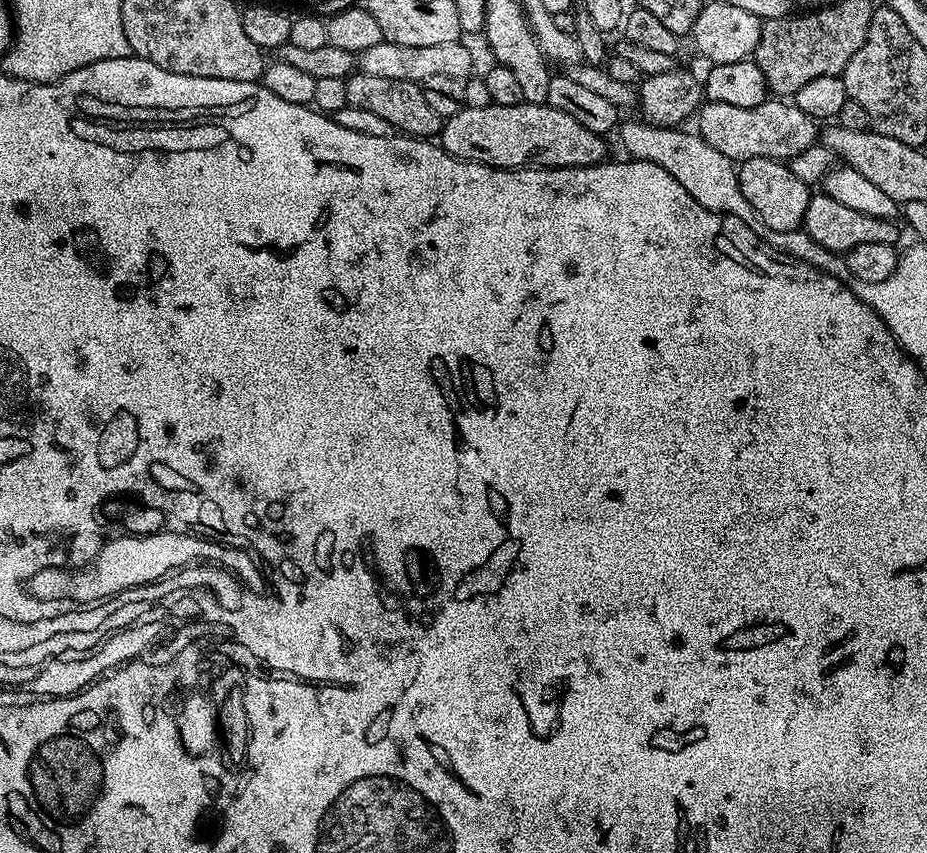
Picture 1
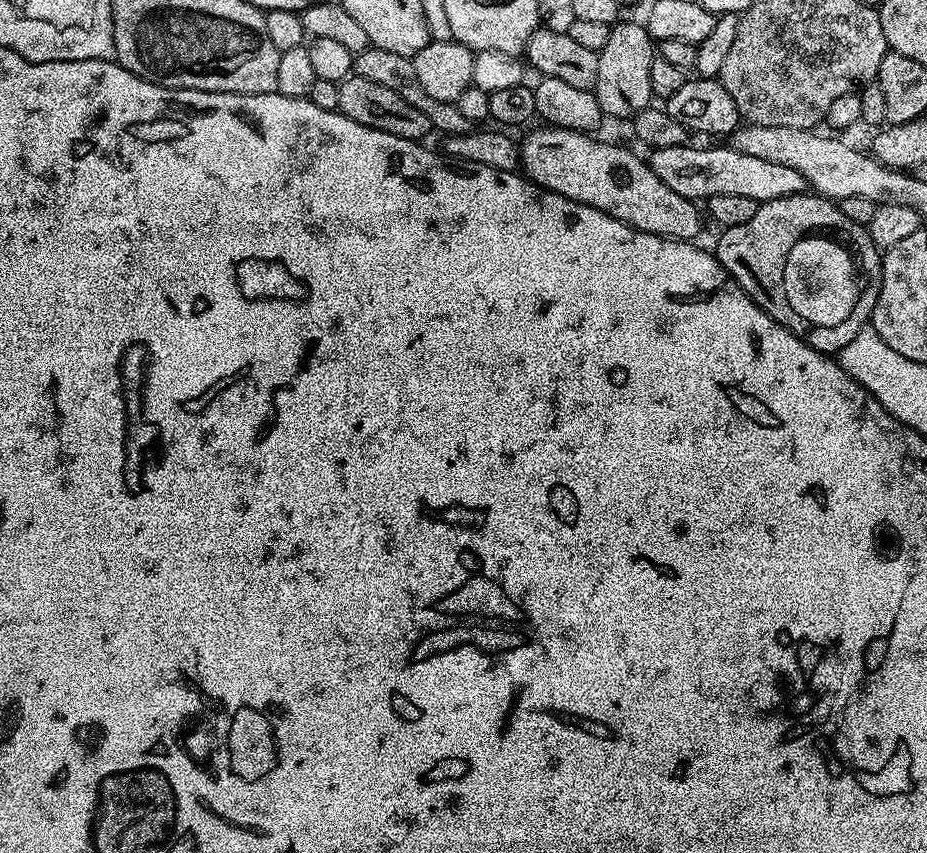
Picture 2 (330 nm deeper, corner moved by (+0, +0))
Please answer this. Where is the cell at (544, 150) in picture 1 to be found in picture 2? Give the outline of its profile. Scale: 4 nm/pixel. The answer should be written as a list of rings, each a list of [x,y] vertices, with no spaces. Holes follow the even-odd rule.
[[[540,126],[536,134],[530,135],[520,144],[520,156],[524,161],[527,175],[541,188],[557,192],[579,204],[602,210],[623,224],[642,230],[646,234],[661,236],[667,240],[695,241],[700,232],[700,212],[693,201],[687,200],[682,194],[674,194],[666,182],[662,182],[652,170],[647,159],[639,160],[634,153],[626,148],[602,144],[591,135],[582,132],[571,132],[565,128]]]

